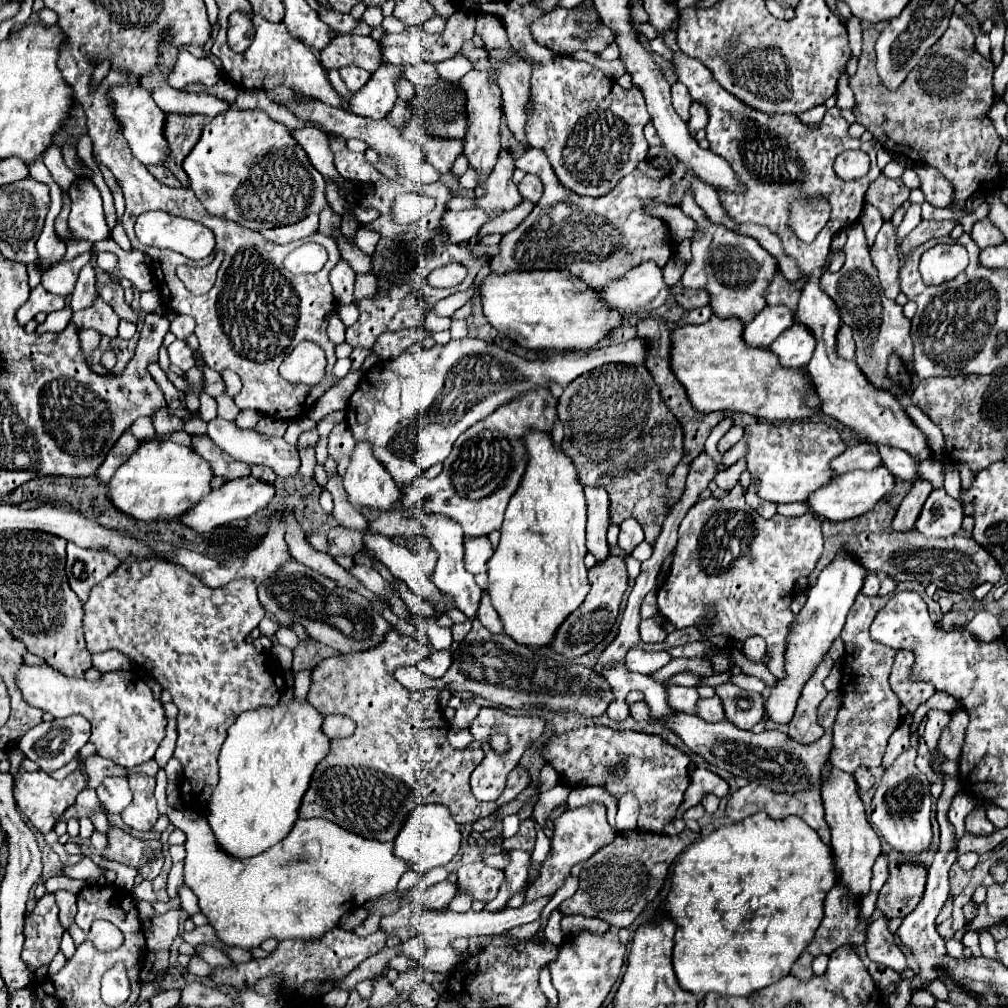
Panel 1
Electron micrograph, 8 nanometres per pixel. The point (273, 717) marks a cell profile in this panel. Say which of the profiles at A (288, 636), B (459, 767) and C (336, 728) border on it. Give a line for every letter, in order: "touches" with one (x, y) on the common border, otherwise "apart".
A: apart
B: touches (311, 777)
C: touches (323, 731)

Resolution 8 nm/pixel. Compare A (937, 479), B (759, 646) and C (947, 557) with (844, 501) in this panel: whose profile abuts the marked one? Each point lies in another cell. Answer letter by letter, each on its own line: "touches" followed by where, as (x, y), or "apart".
A: apart
B: apart
C: touches (854, 516)

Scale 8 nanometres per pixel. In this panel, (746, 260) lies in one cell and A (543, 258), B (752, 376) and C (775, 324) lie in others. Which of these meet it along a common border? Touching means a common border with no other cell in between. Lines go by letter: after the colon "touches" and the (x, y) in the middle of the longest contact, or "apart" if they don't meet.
A: touches (682, 196)
B: touches (729, 317)
C: touches (756, 314)

